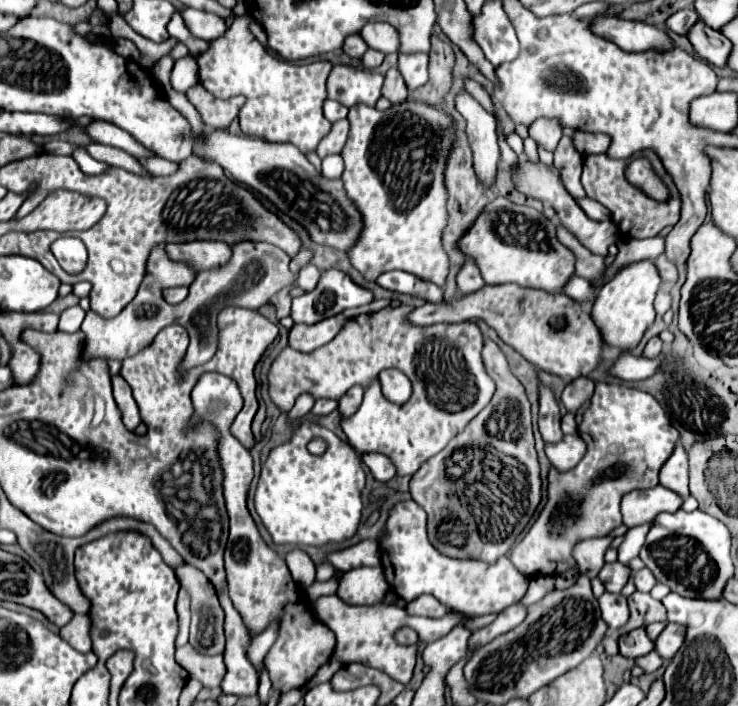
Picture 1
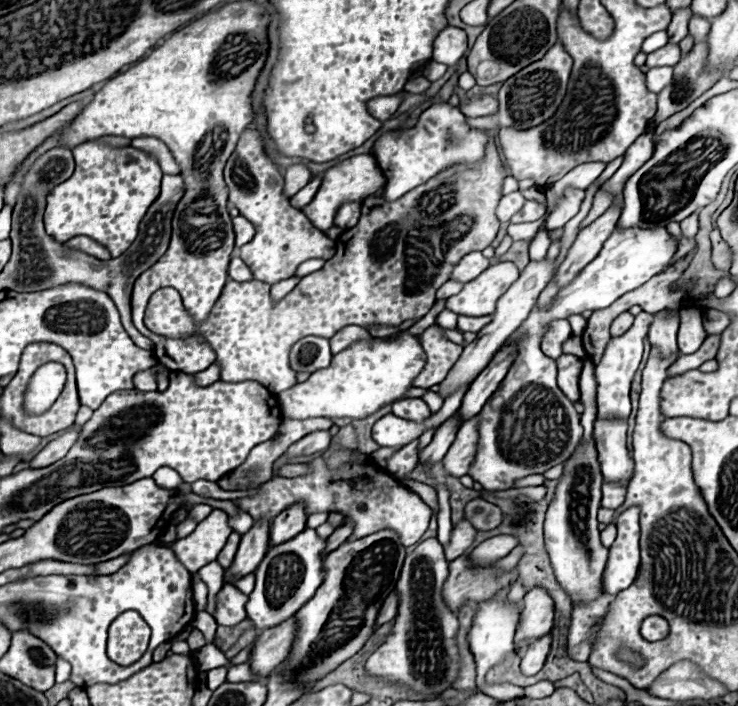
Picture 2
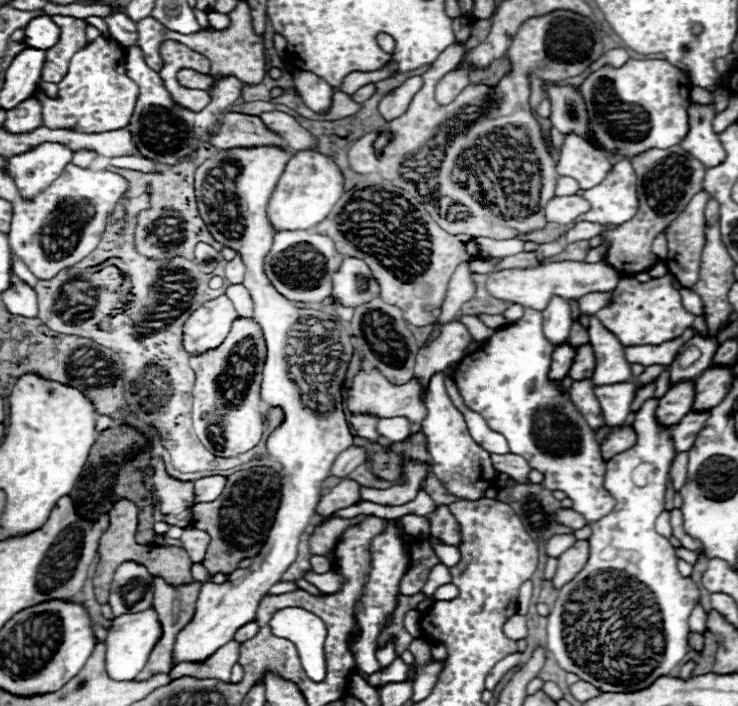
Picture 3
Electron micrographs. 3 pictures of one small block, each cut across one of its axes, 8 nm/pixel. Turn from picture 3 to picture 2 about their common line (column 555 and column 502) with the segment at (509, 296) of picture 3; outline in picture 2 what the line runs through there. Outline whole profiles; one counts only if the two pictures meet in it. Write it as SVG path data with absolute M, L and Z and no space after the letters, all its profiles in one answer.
M498 262L478 278L464 284L462 292L446 300L446 308L462 316L494 314L498 298L518 280L518 268L512 262Z

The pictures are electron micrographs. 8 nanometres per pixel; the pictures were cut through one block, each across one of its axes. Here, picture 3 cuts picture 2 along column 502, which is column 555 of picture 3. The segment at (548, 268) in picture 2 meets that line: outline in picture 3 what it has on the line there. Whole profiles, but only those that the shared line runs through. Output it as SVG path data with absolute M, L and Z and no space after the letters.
M552 296L542 316L544 316L544 334L548 334L548 340L554 346L558 346L560 342L566 342L572 326L570 302L560 296Z

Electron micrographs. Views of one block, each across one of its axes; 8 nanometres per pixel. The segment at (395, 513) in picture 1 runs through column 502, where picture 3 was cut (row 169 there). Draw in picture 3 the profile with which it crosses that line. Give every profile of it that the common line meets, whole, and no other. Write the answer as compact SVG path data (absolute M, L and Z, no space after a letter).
M564 136L564 150L556 166L560 176L570 176L580 184L582 190L588 190L600 184L610 168L612 164L604 152L592 148L580 136Z

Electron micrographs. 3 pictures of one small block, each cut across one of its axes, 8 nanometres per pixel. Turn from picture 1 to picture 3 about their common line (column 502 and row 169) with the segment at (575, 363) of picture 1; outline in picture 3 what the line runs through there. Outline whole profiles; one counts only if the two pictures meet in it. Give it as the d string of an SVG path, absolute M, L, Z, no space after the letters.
M300 150L288 160L278 180L278 186L268 202L266 212L272 226L278 232L280 230L310 230L328 216L328 212L340 200L342 194L344 194L344 174L338 168L338 164L316 150Z

